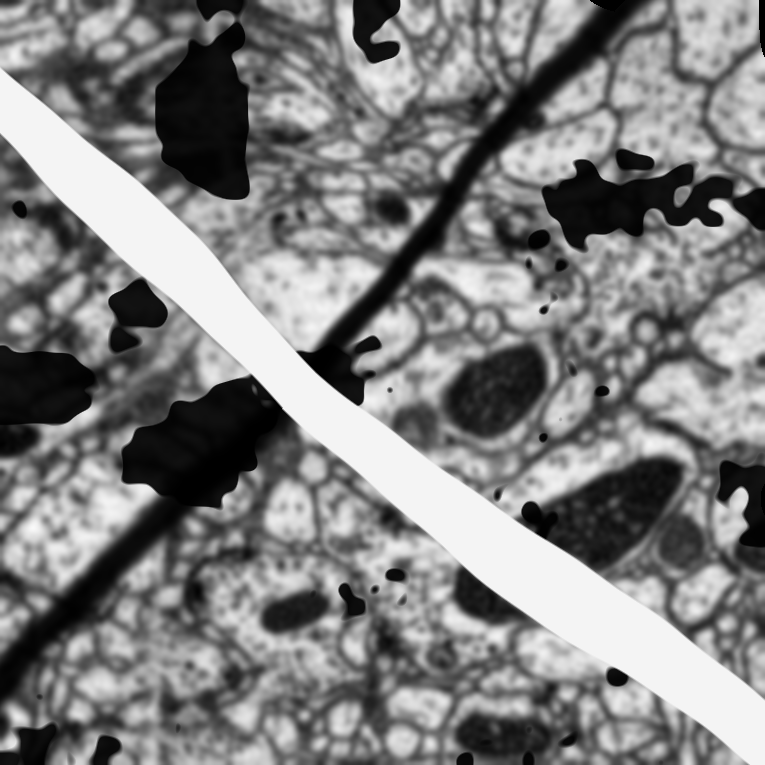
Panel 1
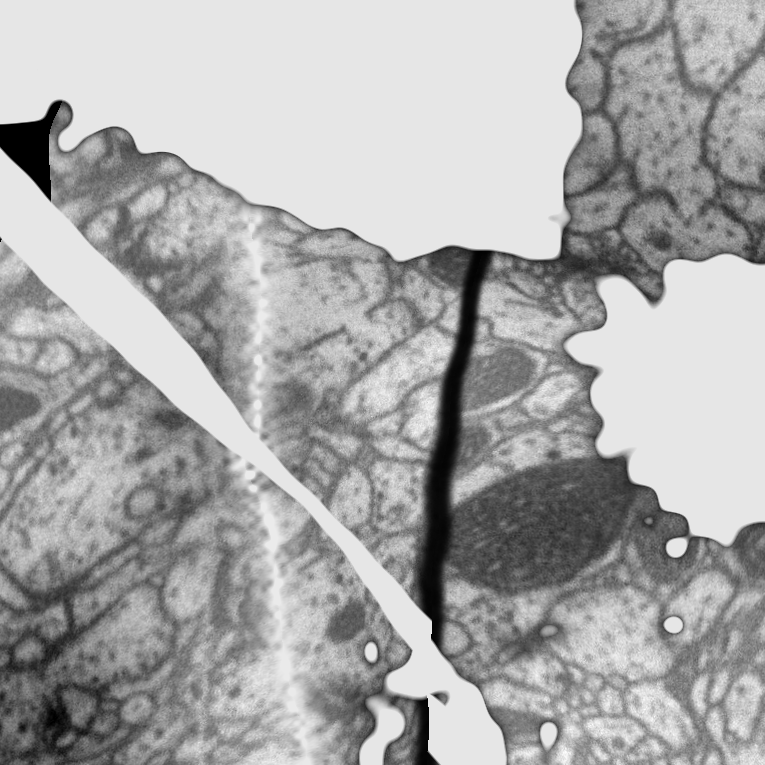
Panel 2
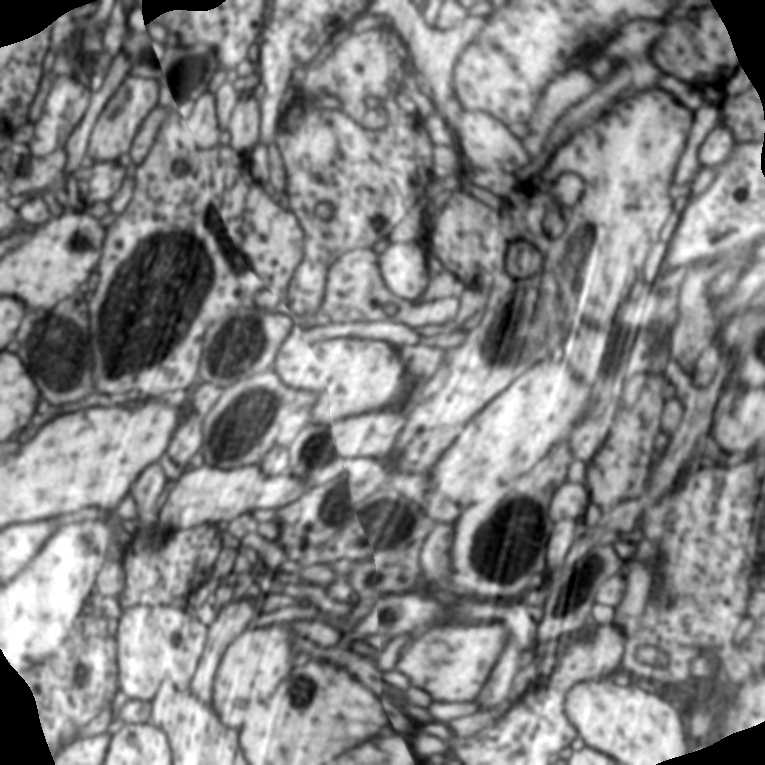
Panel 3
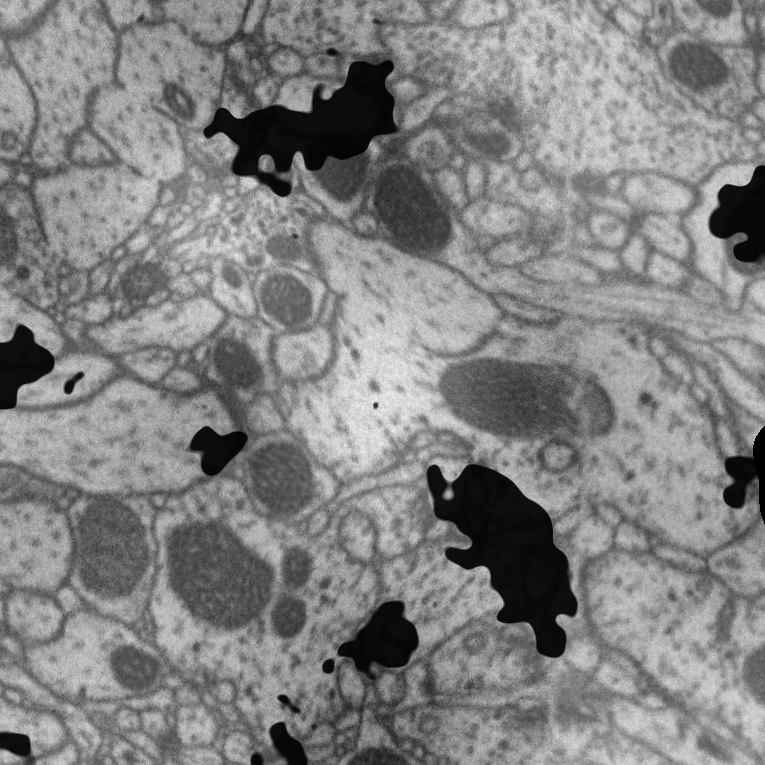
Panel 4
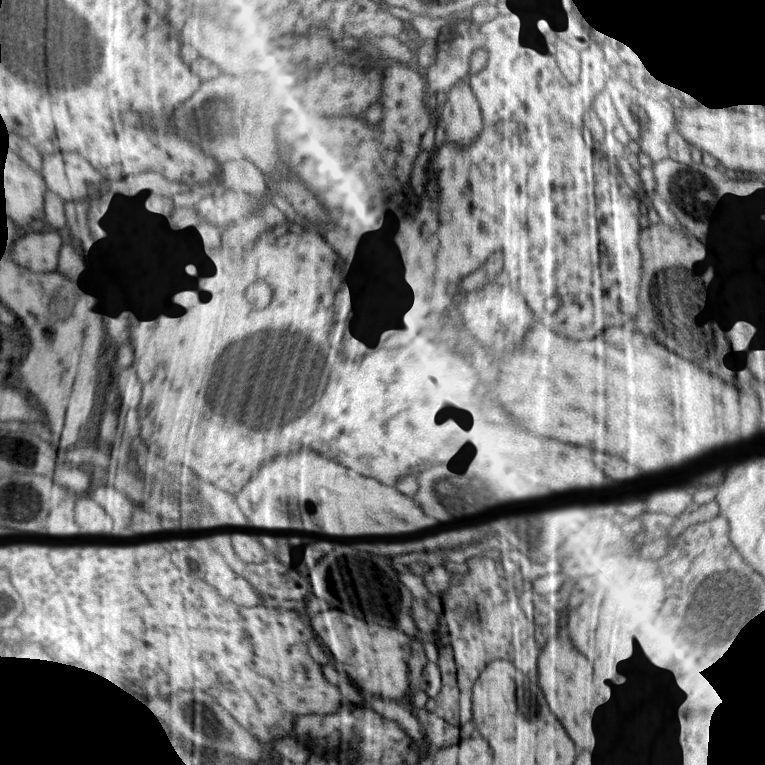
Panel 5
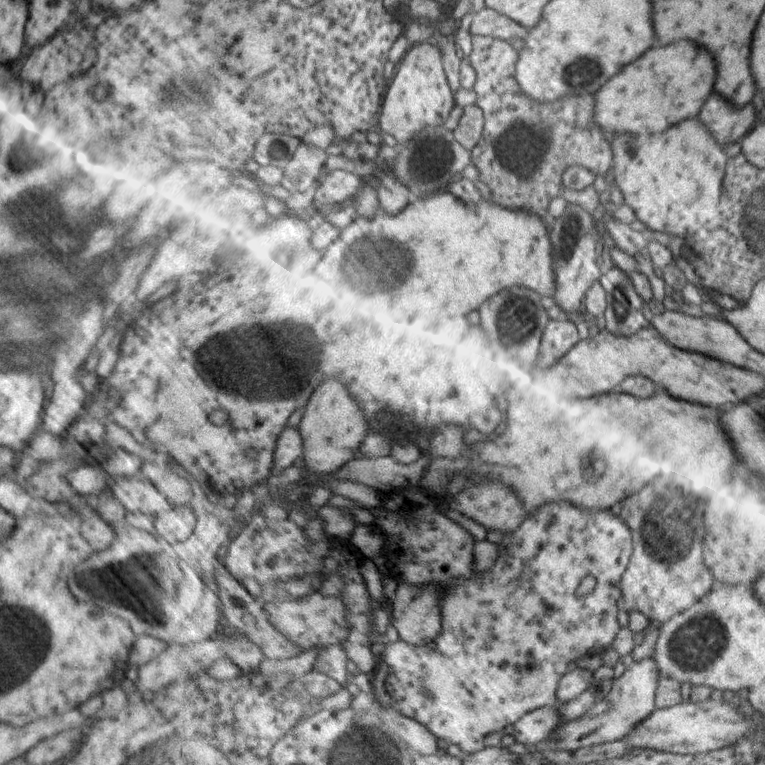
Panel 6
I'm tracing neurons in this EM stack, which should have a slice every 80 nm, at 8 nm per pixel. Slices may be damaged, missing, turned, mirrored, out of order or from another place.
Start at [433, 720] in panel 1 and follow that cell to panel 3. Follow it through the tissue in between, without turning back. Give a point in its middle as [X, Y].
[141, 143]

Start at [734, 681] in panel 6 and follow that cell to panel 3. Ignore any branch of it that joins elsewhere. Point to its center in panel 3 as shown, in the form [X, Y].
[42, 272]

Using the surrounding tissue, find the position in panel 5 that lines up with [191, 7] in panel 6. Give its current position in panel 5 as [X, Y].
[92, 654]

